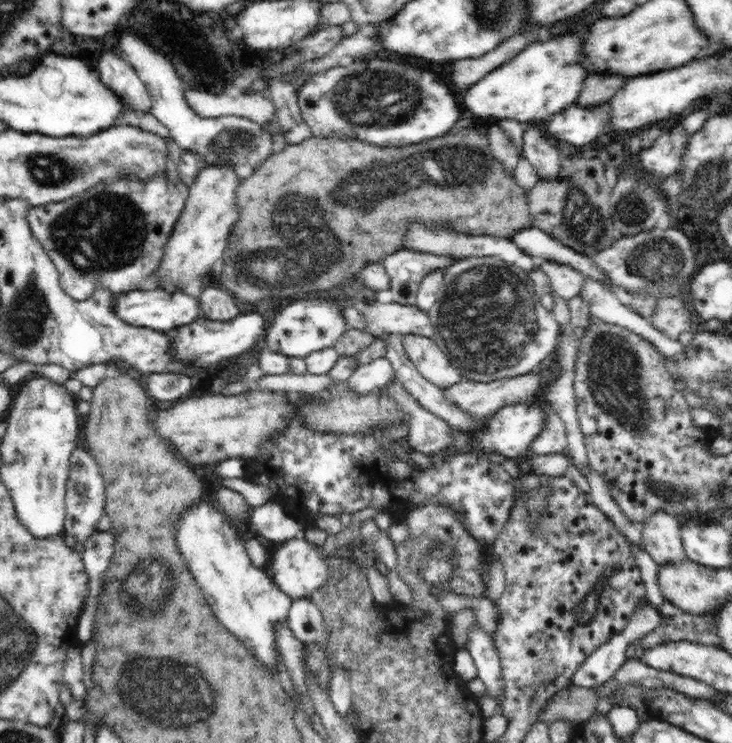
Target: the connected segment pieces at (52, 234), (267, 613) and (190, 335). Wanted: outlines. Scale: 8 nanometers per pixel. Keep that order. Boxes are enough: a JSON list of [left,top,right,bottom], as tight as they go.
[[28,173,189,300],[174,498,293,674],[168,311,269,368]]

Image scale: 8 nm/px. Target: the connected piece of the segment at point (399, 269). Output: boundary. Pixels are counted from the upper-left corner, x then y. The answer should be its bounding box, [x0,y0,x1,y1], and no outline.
[382,250,454,305]

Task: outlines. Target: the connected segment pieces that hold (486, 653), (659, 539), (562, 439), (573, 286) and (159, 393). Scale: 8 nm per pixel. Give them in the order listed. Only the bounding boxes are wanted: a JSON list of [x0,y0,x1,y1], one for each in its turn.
[[466,622,505,715],[639,511,685,565],[529,411,569,455],[541,261,584,302],[144,372,198,403]]

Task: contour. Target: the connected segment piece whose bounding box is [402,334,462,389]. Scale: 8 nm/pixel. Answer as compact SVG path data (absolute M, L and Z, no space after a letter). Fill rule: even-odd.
M404 334L402 343L406 355L428 382L442 389L460 382L460 370L448 360L433 339Z

